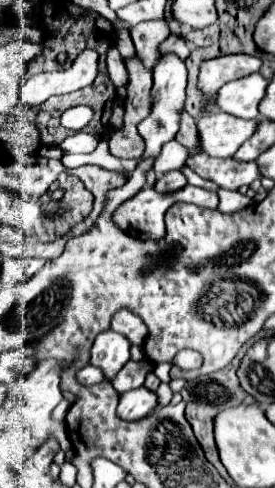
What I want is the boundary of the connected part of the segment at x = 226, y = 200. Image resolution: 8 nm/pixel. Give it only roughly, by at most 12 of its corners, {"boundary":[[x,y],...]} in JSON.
{"boundary":[[218,189],[218,209],[221,213],[233,213],[252,204],[252,199]]}

